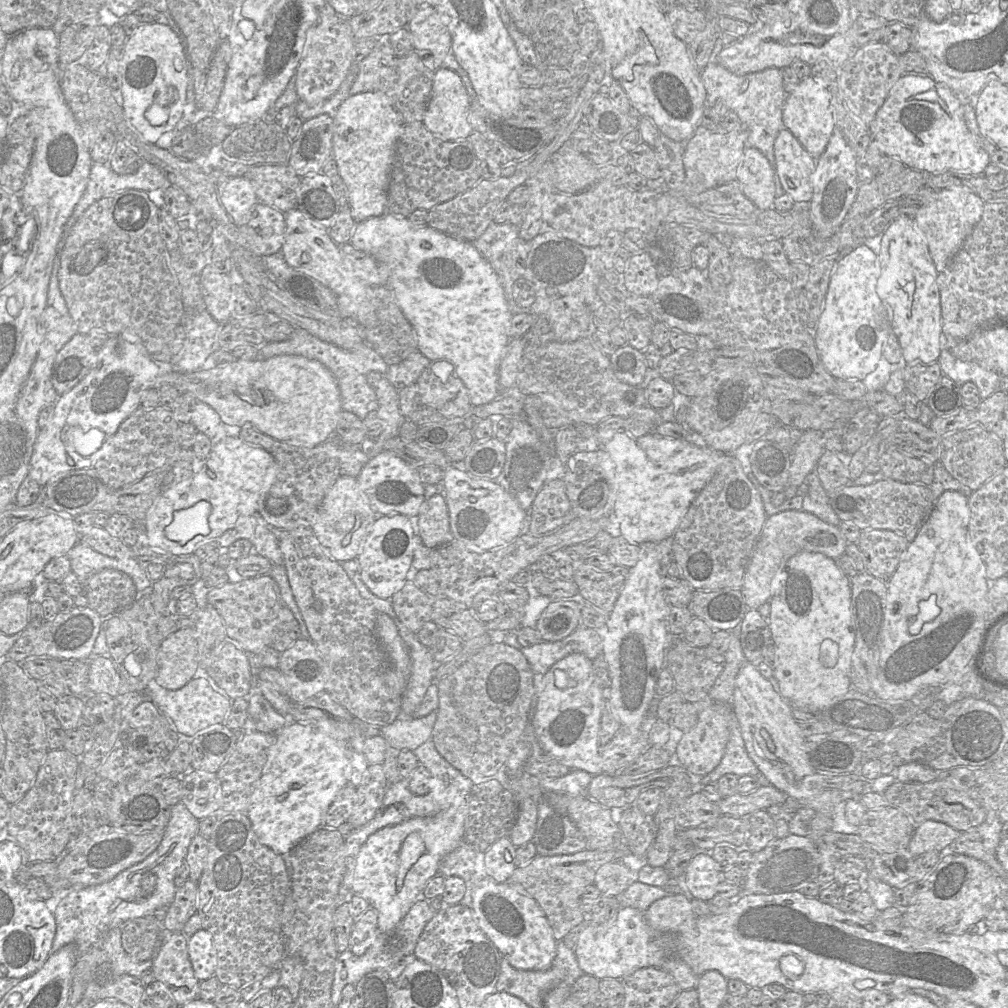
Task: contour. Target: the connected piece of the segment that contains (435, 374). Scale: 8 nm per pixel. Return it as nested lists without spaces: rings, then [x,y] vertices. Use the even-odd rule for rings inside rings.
[[[430,361],[416,381],[422,403],[447,417],[465,417],[471,414],[472,404],[462,380],[456,376],[448,361]]]

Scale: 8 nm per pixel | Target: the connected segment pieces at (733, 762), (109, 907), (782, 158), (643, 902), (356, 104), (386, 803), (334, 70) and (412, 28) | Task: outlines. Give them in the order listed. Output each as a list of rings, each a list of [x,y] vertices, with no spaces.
[[[733,711],[729,715],[729,730],[729,740],[720,764],[713,771],[703,776],[700,783],[704,785],[715,784],[723,775],[735,774],[739,777],[743,775],[755,776],[760,785],[770,785],[748,755],[738,719],[735,717]]]
[[[182,801],[178,802],[171,806],[171,817],[160,844],[148,857],[123,870],[105,883],[78,887],[62,898],[53,914],[56,922],[56,932],[52,943],[52,952],[56,952],[67,945],[74,945],[78,956],[82,951],[98,944],[103,934],[109,929],[113,927],[121,928],[130,919],[153,914],[157,908],[169,906],[177,890],[174,883],[177,870],[186,861],[190,843],[198,834],[199,822],[200,820],[192,815]]]
[[[783,128],[775,139],[774,155],[776,170],[785,192],[796,203],[810,203],[816,159],[787,128]]]
[[[637,880],[622,894],[616,896],[616,898],[618,899],[621,908],[630,907],[645,912],[654,901],[672,894],[682,894],[689,901],[694,899],[689,891],[683,892],[683,890],[676,884],[656,887],[644,884]]]
[[[376,90],[348,96],[333,114],[332,158],[344,182],[356,223],[387,211],[395,150],[405,123],[390,98]]]
[[[432,740],[426,741],[413,752],[418,758],[418,762],[425,766],[430,772],[430,790],[425,795],[416,795],[410,791],[408,779],[400,779],[395,783],[389,783],[389,788],[385,794],[382,805],[373,819],[363,826],[346,833],[346,869],[339,890],[339,906],[349,901],[350,895],[352,894],[351,888],[356,860],[361,847],[372,834],[384,827],[396,825],[411,818],[435,816],[452,806],[465,805],[468,803],[468,796],[474,783],[439,754]]]
[[[327,3],[308,32],[308,43],[294,74],[299,101],[316,105],[337,91],[350,72],[355,44],[349,20],[338,15]]]
[[[420,6],[407,28],[412,35],[414,50],[422,62],[433,71],[441,68],[445,58],[452,52],[450,17],[432,6]]]

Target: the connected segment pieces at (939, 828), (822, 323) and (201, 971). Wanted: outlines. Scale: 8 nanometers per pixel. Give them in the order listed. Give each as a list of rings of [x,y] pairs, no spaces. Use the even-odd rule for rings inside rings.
[[[927,820],[915,827],[908,849],[915,857],[929,851],[942,852],[960,833],[943,822]]]
[[[865,245],[853,247],[836,261],[823,311],[814,331],[815,346],[821,362],[835,379],[863,381],[868,374],[877,368],[883,357],[883,348],[892,328],[887,310],[877,294],[880,270],[879,255],[876,255]]]
[[[202,928],[188,938],[187,944],[195,977],[201,982],[214,976],[217,951],[211,933]]]

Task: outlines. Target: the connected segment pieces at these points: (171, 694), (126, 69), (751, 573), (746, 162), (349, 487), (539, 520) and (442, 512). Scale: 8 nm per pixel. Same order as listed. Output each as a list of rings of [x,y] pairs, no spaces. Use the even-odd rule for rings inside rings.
[[[193,678],[184,687],[177,690],[161,688],[155,680],[149,682],[146,692],[149,699],[158,707],[162,714],[169,716],[179,733],[194,737],[200,731],[215,724],[224,723],[228,715],[232,699],[216,691],[207,678]]]
[[[141,23],[135,33],[129,37],[123,47],[121,60],[122,98],[126,117],[132,127],[145,142],[161,149],[169,150],[176,134],[176,124],[180,120],[188,91],[188,61],[185,54],[183,38],[180,32],[173,31],[161,23]],[[174,59],[182,60],[183,69],[177,71]]]
[[[785,510],[767,516],[747,563],[740,588],[747,608],[758,609],[763,603],[769,602],[774,575],[798,552],[819,552],[836,560],[845,553],[847,544],[838,526],[826,523],[812,513],[803,510]]]
[[[747,147],[737,168],[737,181],[757,209],[772,208],[776,198],[773,170],[760,150]]]
[[[340,476],[337,481],[334,483],[334,485],[330,488],[330,490],[328,491],[328,493],[326,494],[319,510],[317,513],[317,517],[315,520],[315,523],[313,525],[313,531],[316,535],[316,537],[318,538],[320,544],[322,545],[322,547],[324,548],[324,550],[327,552],[327,554],[334,560],[336,560],[337,562],[341,563],[341,562],[345,562],[348,560],[353,560],[353,559],[357,559],[359,554],[361,553],[361,550],[363,548],[364,542],[366,540],[366,538],[368,537],[371,528],[376,520],[377,516],[385,516],[385,515],[378,515],[372,508],[369,498],[367,496],[367,494],[361,489],[358,479],[355,477],[350,477],[350,476]]]
[[[562,478],[547,480],[529,511],[529,533],[543,535],[556,530],[571,518],[571,504]]]
[[[443,493],[425,500],[418,515],[418,526],[419,536],[429,549],[435,549],[454,540]]]

